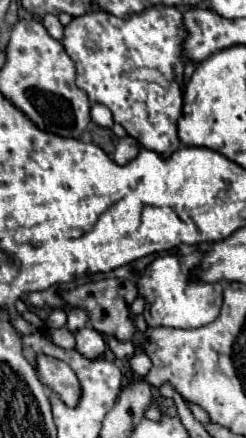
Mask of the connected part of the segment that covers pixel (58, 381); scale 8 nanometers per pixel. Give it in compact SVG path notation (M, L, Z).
M39 354L35 366L37 366L35 372L37 372L37 378L41 380L41 384L47 386L49 390L53 390L65 406L75 408L79 404L81 386L79 386L75 372L71 370L71 366L67 362L47 356L47 354Z

